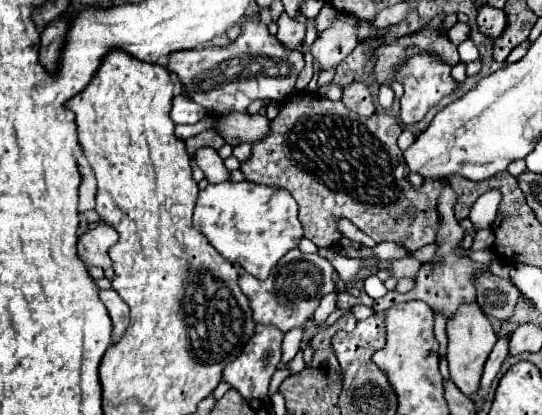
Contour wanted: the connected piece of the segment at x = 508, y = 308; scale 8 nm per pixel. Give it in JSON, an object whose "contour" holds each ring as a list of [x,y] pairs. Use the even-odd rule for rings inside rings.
{"contour":[[[483,270],[475,278],[475,288],[477,288],[477,304],[487,316],[505,320],[513,314],[513,308],[519,298],[515,286],[493,276],[489,270]]]}

